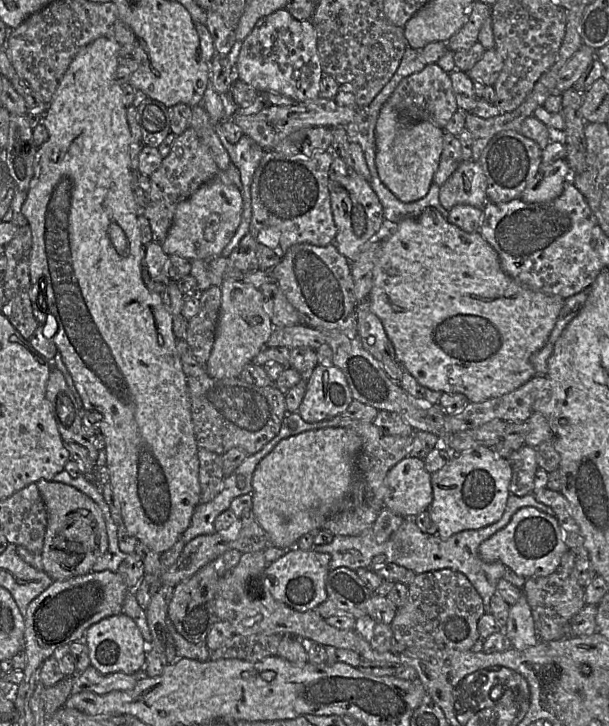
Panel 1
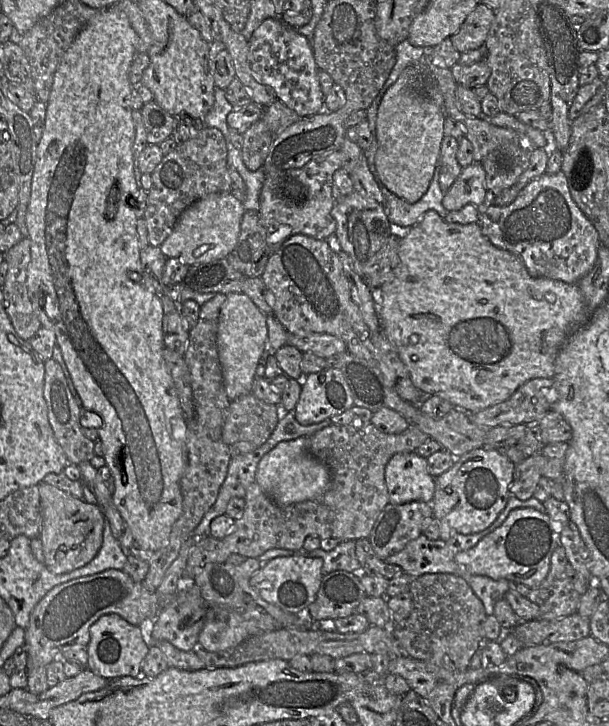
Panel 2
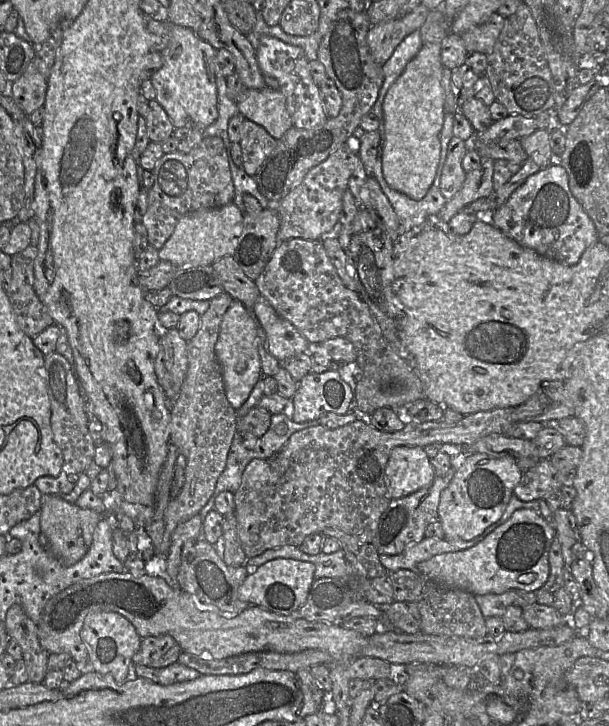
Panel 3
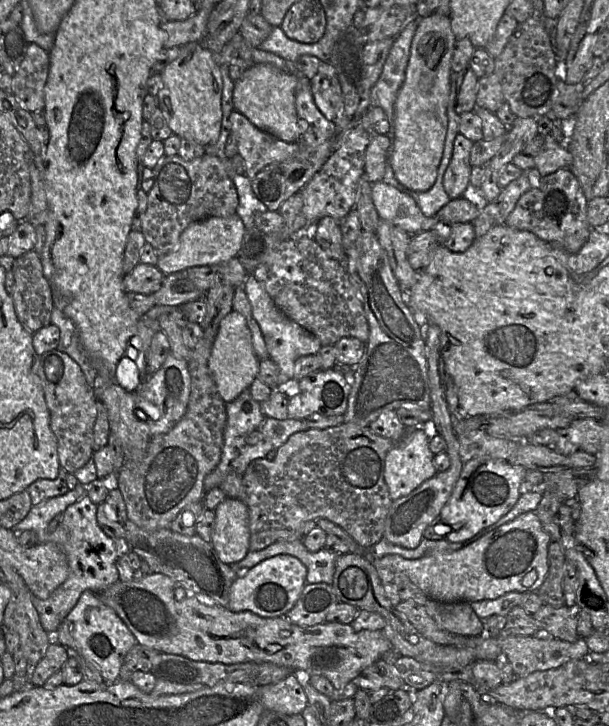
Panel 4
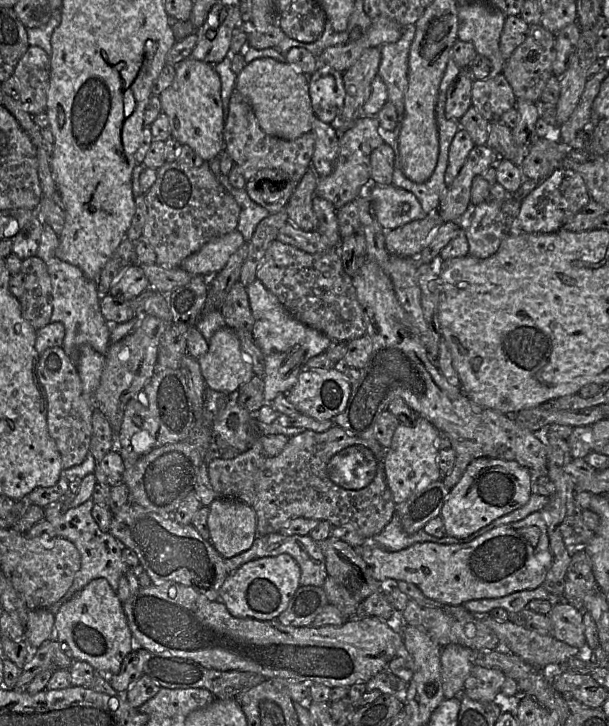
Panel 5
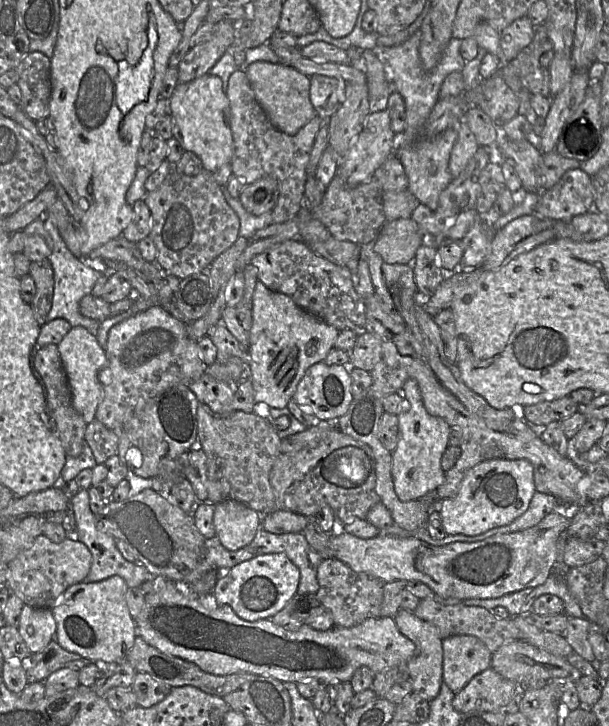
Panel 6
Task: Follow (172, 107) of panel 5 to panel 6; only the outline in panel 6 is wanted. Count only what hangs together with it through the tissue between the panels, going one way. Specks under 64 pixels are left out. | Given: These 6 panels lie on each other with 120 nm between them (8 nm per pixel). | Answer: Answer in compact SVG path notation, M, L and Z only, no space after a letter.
M207 73L190 82L179 83L169 101L173 138L179 142L184 151L196 154L202 162L203 169L211 173L214 173L225 164L231 164L233 138L230 127L230 105L223 90L221 78Z

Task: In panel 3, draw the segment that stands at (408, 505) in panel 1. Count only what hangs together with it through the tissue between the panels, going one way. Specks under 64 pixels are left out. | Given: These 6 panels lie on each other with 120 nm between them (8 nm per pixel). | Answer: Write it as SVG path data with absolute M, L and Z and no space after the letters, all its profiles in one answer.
M395 447L385 469L389 498L403 498L431 484L436 475L430 460L422 447Z

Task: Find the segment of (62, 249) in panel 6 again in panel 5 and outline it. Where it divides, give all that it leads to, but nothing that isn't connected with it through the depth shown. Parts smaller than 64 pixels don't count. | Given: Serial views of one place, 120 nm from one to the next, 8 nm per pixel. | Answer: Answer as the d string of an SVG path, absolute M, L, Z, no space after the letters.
M43 225L42 235L36 256L41 258L46 266L52 286L52 315L50 322L61 322L65 328L65 336L62 348L75 362L81 345L90 345L98 353L105 355L109 344L113 344L129 332L140 322L145 312L136 313L135 316L123 323L109 324L100 311L100 293L97 282L88 279L82 270L55 256L55 250L59 245L59 236L49 225Z

